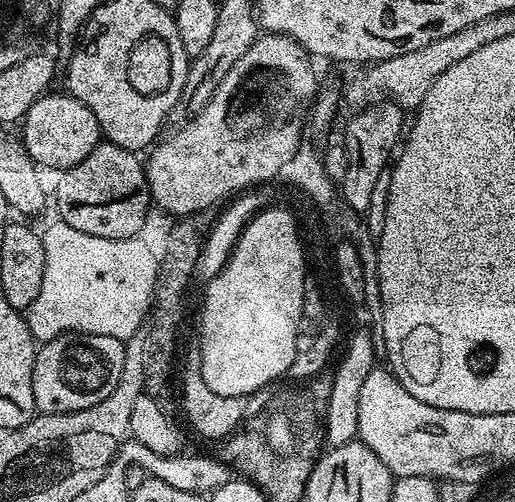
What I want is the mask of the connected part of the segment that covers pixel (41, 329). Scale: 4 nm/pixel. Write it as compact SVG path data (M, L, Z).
M55 222L48 229L43 229L44 237L44 253L46 254L46 274L42 274L42 290L38 290L38 298L34 298L34 302L26 309L26 319L28 321L28 329L32 331L32 338L37 342L53 340L56 336L65 334L102 334L110 338L118 338L121 342L125 342L138 330L143 323L145 316L152 306L153 296L158 292L156 284L156 273L158 269L158 258L154 254L150 254L149 249L144 242L138 238L94 238L94 234L82 234L82 230L74 230L74 226L63 222Z

